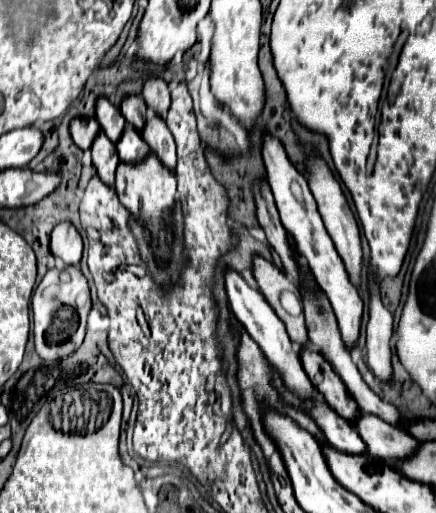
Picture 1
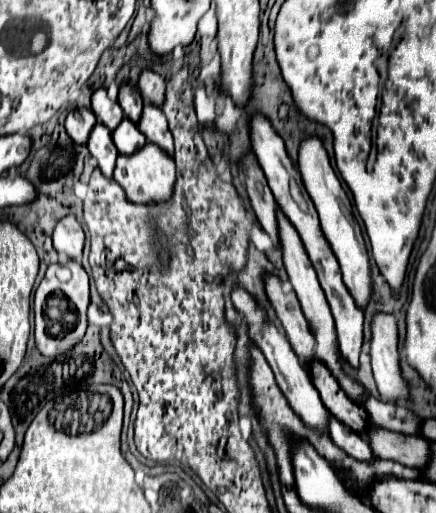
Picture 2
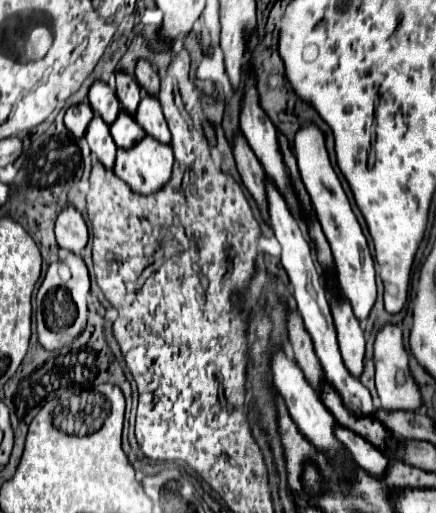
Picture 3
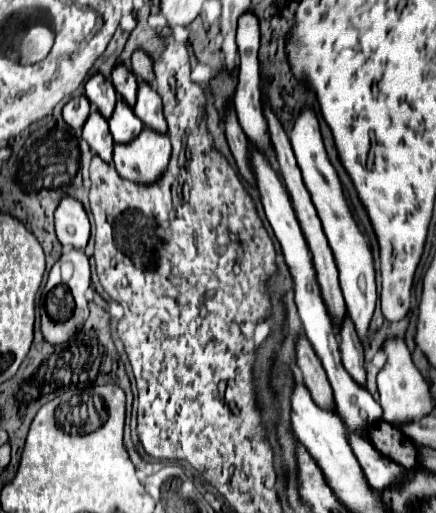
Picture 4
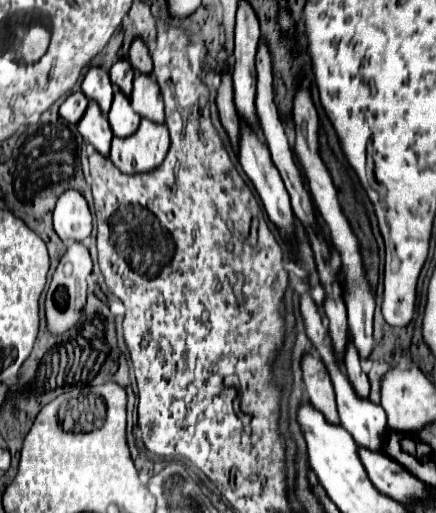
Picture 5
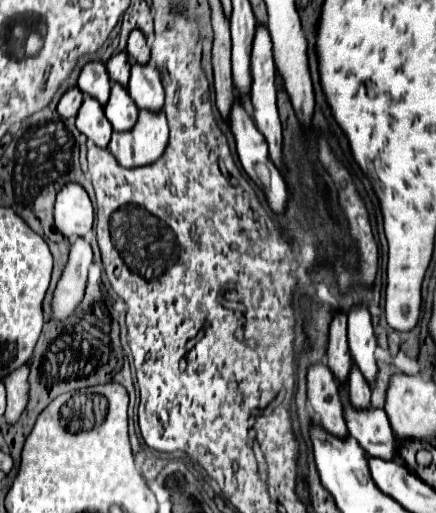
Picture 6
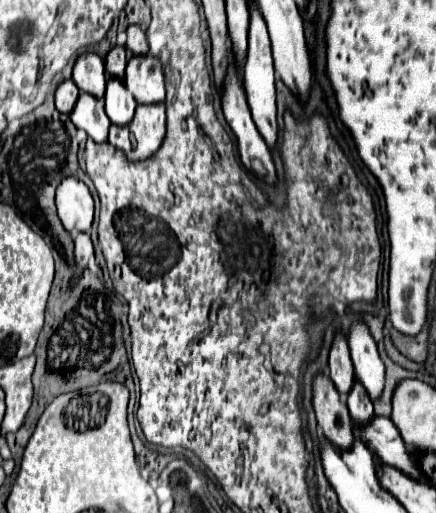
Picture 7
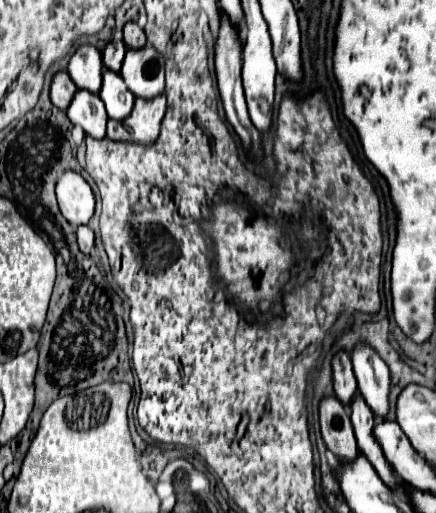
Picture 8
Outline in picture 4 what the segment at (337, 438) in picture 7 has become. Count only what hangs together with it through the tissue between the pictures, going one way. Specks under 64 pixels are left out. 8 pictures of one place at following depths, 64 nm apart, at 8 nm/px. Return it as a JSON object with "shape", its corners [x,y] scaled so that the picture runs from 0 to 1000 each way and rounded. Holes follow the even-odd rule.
{"shape":[[[683,655],[679,663],[679,706],[693,721],[693,733],[697,733],[697,749],[702,756],[711,760],[720,784],[734,791],[734,795],[748,795],[748,799],[771,799],[771,788],[766,788],[766,772],[761,772],[761,756],[757,756],[757,745],[748,737],[748,725],[725,694],[725,686],[716,682],[711,667],[702,655]]]}

